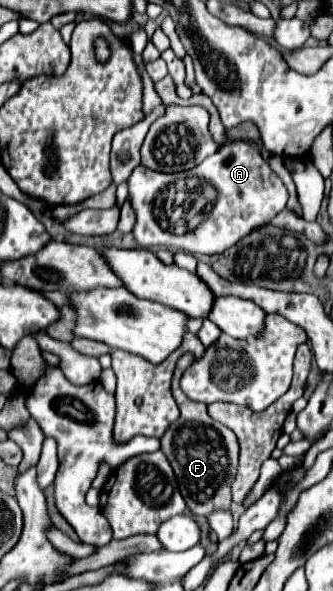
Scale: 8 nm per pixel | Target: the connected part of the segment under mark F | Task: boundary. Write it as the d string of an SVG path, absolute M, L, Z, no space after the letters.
M183 355L177 363L175 375L173 375L173 397L179 405L181 417L177 423L173 423L165 437L161 439L161 451L169 459L181 493L185 493L185 501L189 505L189 511L193 515L211 515L219 509L231 509L231 485L235 481L235 469L239 463L239 443L237 435L227 429L223 423L213 421L207 415L207 407L203 403L195 403L179 387L179 381L185 373L185 369L191 365L193 357Z

